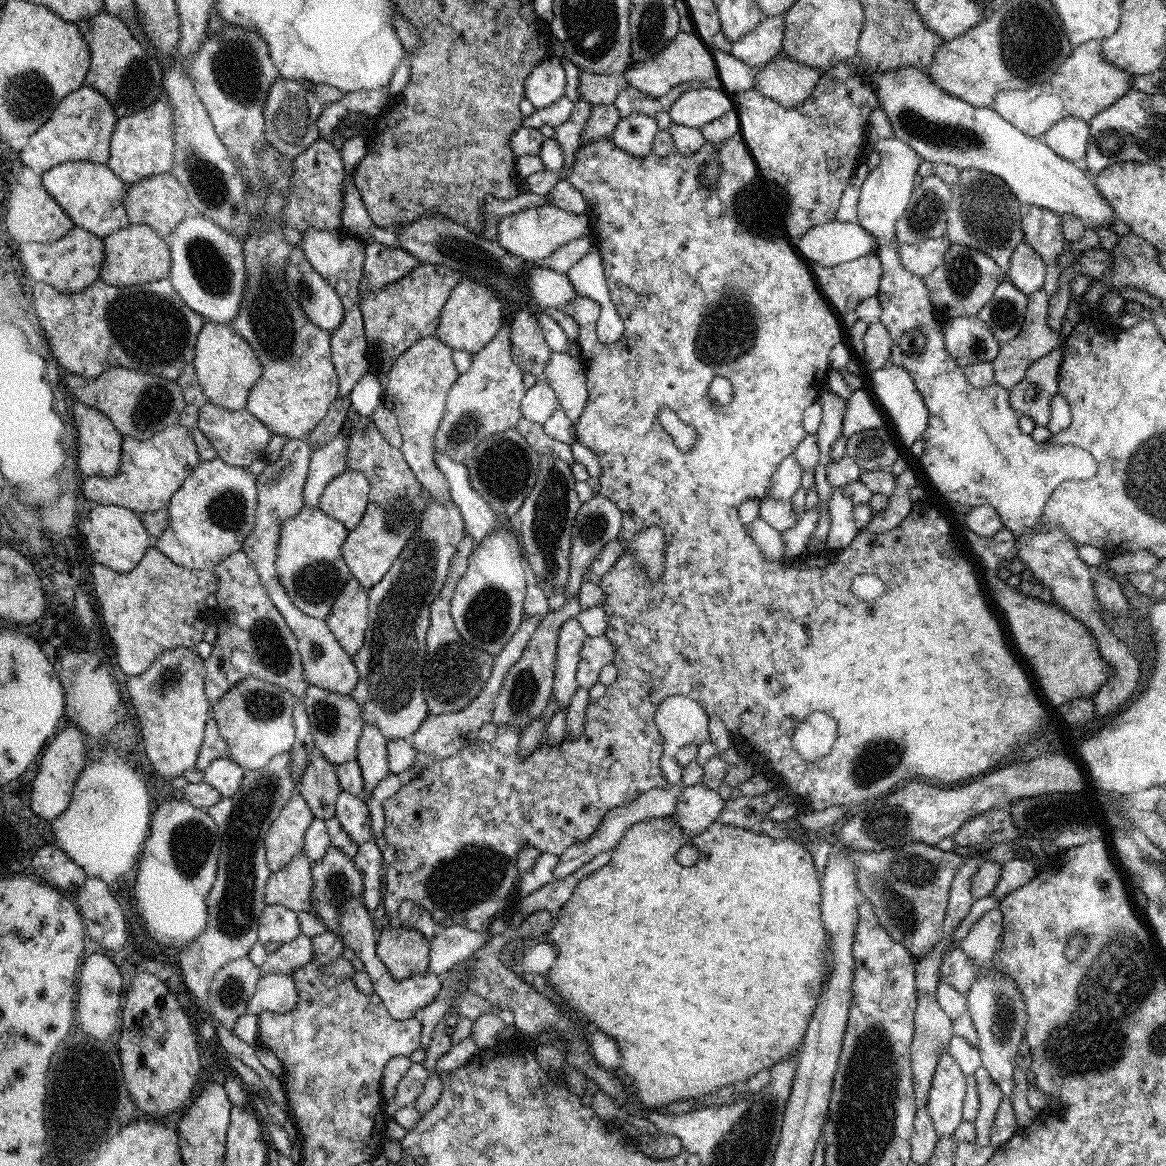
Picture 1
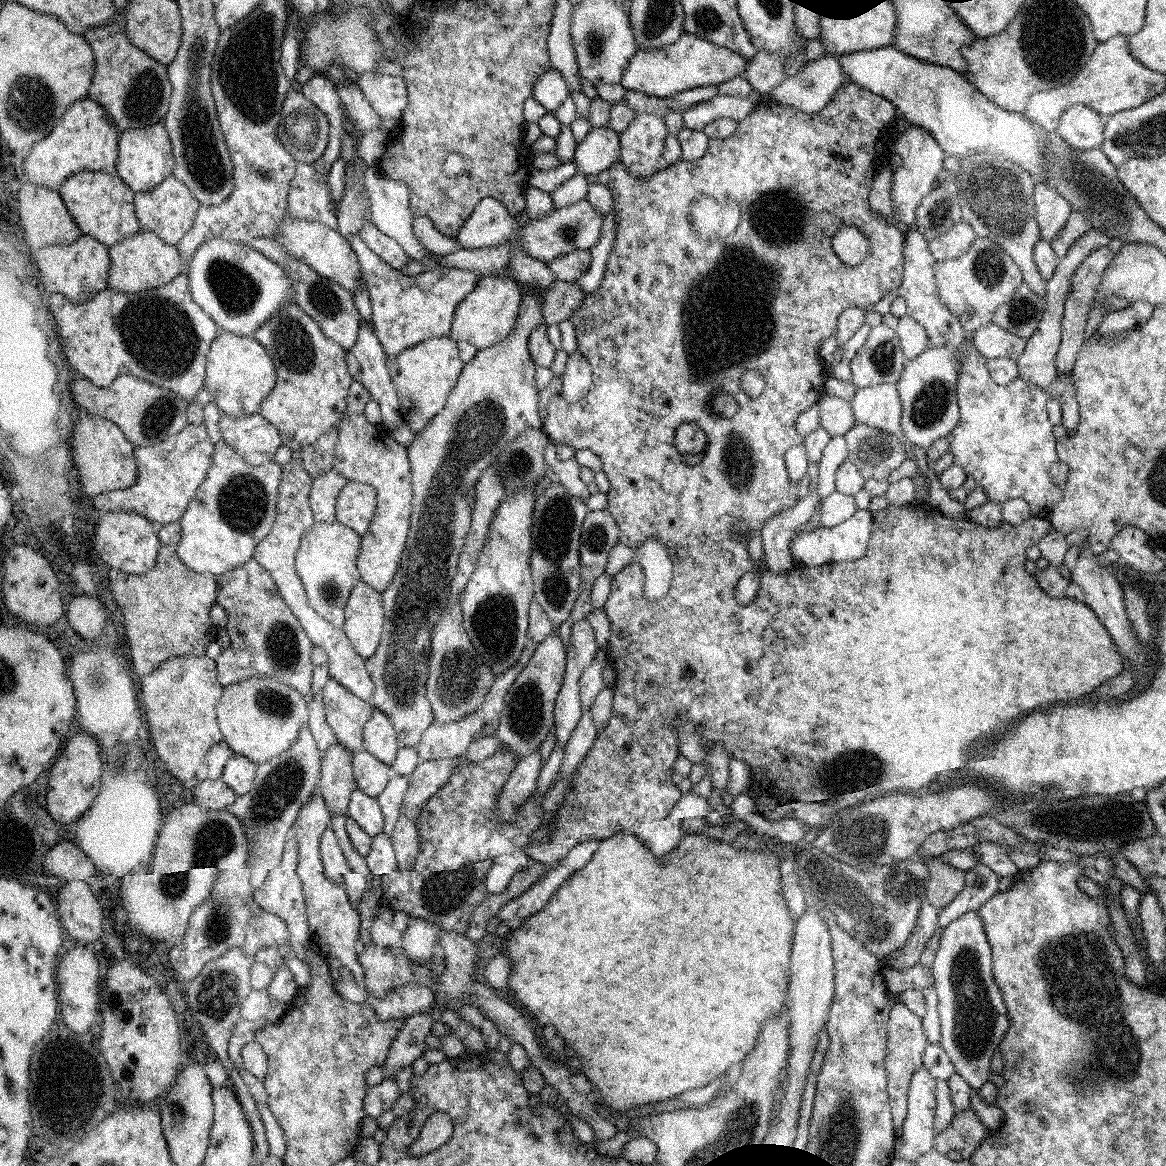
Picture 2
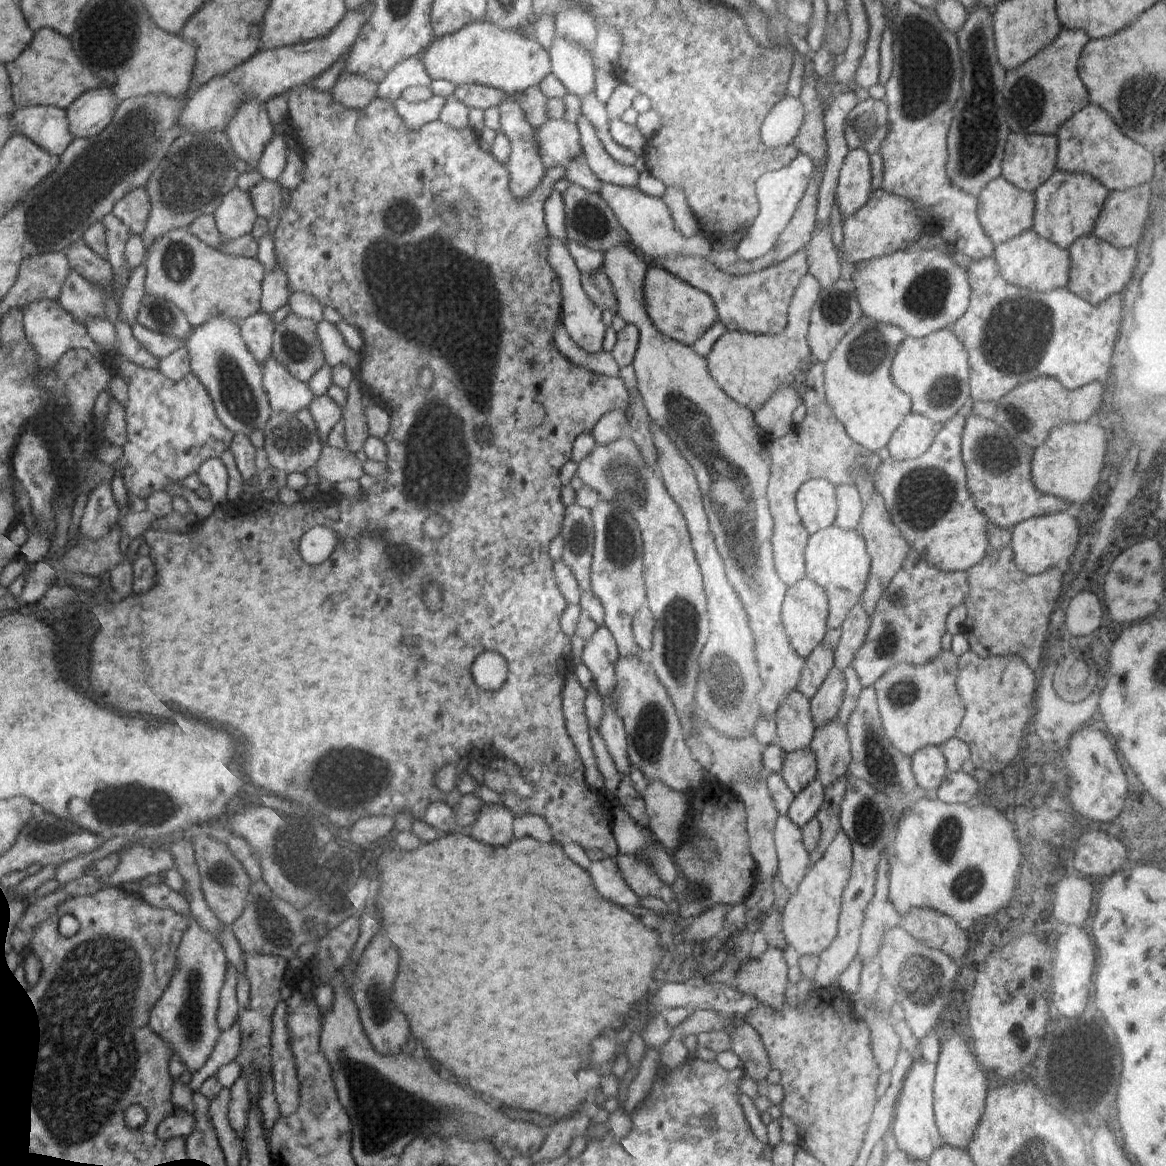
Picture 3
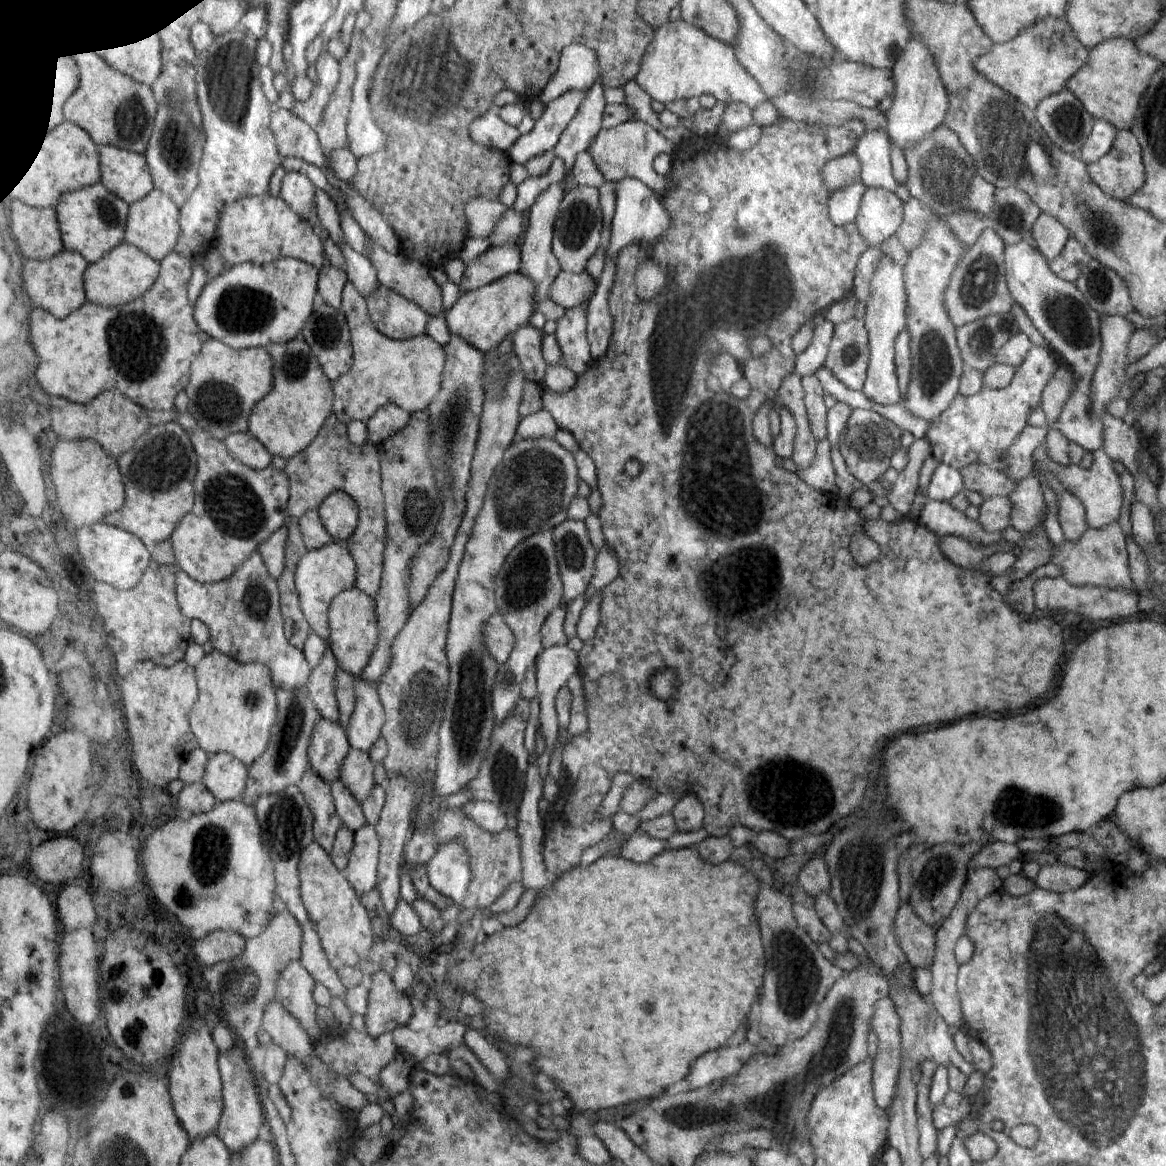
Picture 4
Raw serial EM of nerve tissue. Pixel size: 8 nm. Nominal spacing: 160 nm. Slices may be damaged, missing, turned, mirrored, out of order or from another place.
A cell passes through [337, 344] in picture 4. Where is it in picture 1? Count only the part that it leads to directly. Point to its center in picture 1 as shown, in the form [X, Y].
[317, 299]

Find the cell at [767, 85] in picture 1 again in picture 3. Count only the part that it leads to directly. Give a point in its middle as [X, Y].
[354, 91]

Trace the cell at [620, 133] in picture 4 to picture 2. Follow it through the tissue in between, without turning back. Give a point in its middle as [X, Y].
[600, 150]

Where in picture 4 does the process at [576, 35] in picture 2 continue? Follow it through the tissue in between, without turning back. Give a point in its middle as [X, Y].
[546, 131]

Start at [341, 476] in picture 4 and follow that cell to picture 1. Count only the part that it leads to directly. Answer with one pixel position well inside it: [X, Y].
[394, 508]

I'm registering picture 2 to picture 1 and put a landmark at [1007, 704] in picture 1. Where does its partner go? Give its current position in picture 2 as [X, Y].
[1003, 712]

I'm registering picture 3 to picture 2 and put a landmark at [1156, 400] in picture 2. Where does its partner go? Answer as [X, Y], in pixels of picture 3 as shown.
[15, 393]

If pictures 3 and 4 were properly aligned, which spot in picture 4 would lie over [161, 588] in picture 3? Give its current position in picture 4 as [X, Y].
[996, 596]

